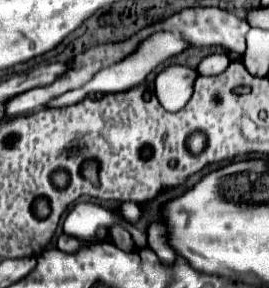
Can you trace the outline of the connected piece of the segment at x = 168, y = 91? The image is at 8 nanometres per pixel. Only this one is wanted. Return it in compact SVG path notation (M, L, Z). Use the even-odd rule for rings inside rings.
M166 65L154 79L154 91L166 111L180 111L192 97L196 71L184 65Z

